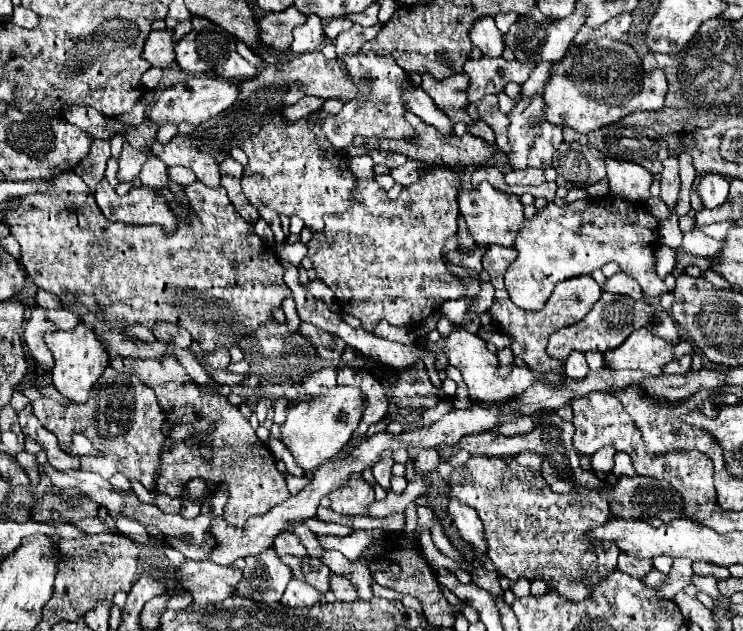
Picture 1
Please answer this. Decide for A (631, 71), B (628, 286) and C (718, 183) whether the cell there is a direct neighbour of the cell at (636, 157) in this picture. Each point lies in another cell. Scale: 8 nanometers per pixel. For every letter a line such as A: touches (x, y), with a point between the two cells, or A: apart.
A: touches (592, 130)
B: apart
C: apart

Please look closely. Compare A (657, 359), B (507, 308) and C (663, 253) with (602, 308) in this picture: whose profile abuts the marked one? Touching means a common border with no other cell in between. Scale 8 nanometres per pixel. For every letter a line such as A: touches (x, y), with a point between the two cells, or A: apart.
A: touches (649, 332)
B: touches (565, 327)
C: apart

